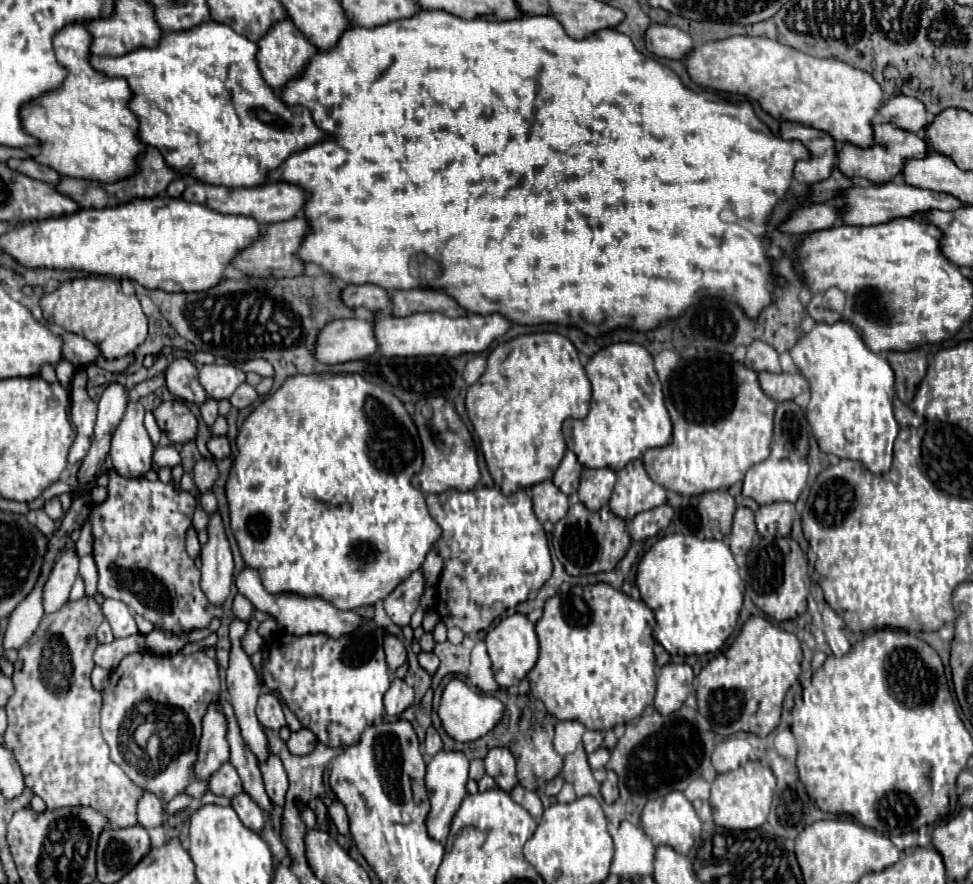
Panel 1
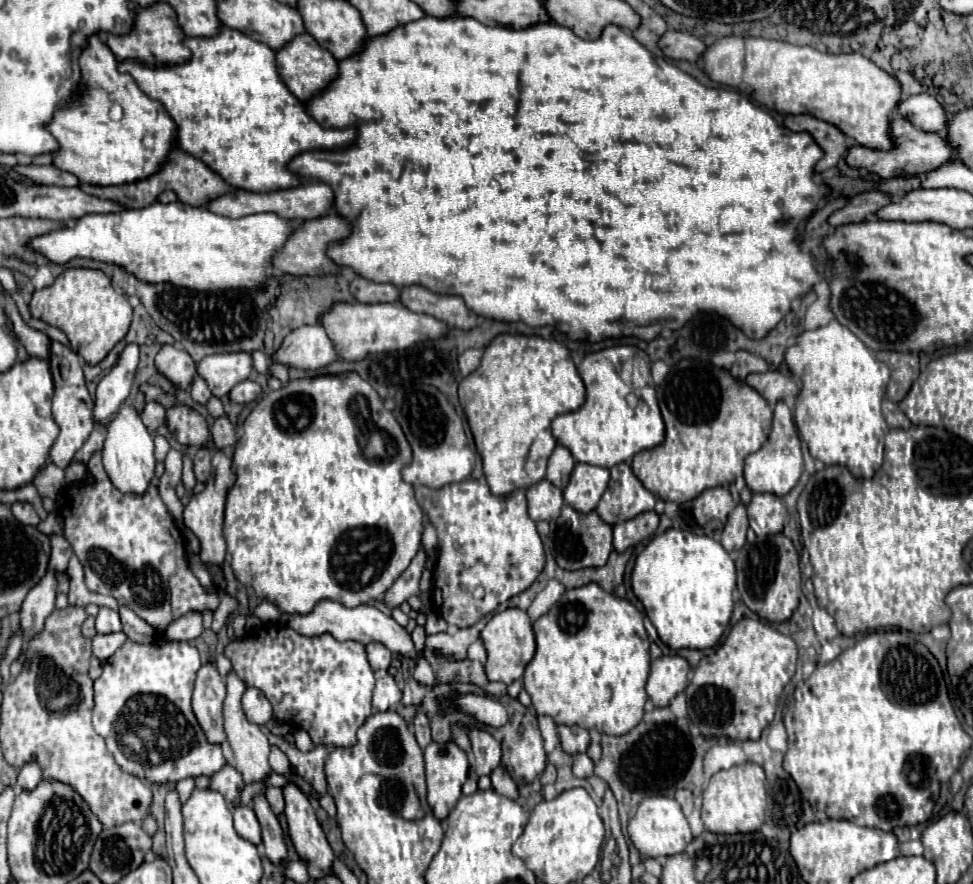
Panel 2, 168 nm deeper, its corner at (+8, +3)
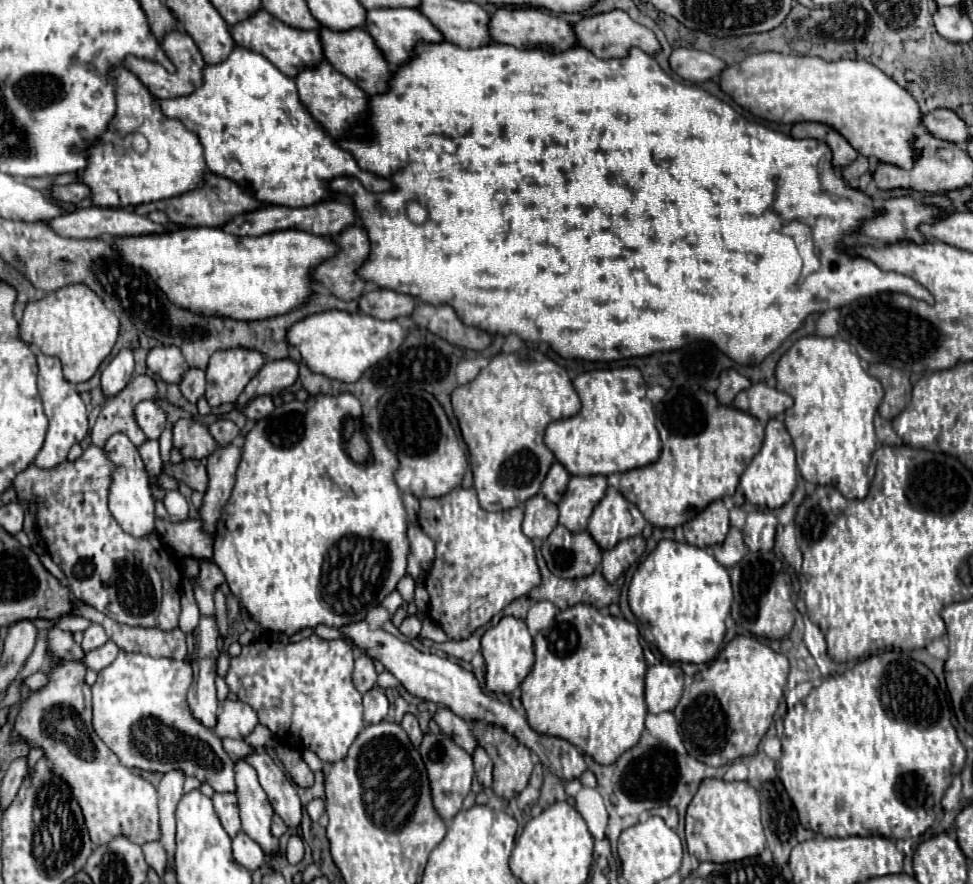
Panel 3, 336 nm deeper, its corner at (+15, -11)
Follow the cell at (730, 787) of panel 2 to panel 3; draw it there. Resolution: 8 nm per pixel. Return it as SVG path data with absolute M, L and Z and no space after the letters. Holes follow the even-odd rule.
M715 778L703 780L685 814L685 842L689 854L699 862L727 864L759 856L765 848L765 834L755 788L747 782L723 782Z

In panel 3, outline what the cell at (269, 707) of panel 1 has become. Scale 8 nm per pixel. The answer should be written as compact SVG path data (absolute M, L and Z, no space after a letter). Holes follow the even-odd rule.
M225 700L213 730L219 738L245 738L253 732L257 722L259 722L257 714L249 704L241 700L237 702Z

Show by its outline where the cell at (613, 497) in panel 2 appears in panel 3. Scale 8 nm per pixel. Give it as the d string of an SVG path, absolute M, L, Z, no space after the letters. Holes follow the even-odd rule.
M609 488L609 494L605 494L597 504L597 510L593 510L587 530L601 550L611 550L617 542L639 536L645 524L637 506L625 500L619 490Z

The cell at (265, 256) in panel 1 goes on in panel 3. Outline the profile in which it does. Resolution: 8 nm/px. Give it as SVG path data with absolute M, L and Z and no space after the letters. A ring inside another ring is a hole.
M353 224L337 236L337 242L341 252L317 266L313 278L341 300L359 300L367 282L357 276L357 270L369 258L369 236L363 226Z

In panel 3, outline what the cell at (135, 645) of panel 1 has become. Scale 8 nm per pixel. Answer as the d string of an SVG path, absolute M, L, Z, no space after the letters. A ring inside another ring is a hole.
M109 640L109 642L105 642L101 648L95 648L95 650L91 650L89 654L85 654L83 662L85 662L87 668L99 672L99 670L103 670L105 666L109 666L109 664L117 658L117 652L119 652L117 644Z

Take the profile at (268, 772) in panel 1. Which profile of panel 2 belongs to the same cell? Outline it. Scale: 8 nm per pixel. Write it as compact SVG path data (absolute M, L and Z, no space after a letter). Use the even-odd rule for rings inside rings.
M268 786L268 788L266 788L266 800L268 800L268 804L270 804L270 808L272 808L272 812L274 812L276 816L284 812L284 794L282 794L280 788Z

